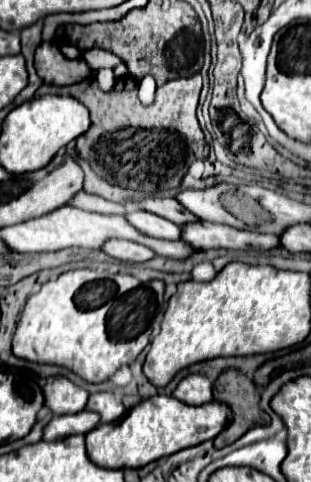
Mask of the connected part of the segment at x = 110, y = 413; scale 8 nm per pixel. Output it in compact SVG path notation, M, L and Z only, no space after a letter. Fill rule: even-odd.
M112 392L90 394L86 408L98 412L102 424L104 424L104 422L114 422L114 420L118 420L120 416L124 416L124 412L126 412L124 404L122 404L120 400L116 400Z

